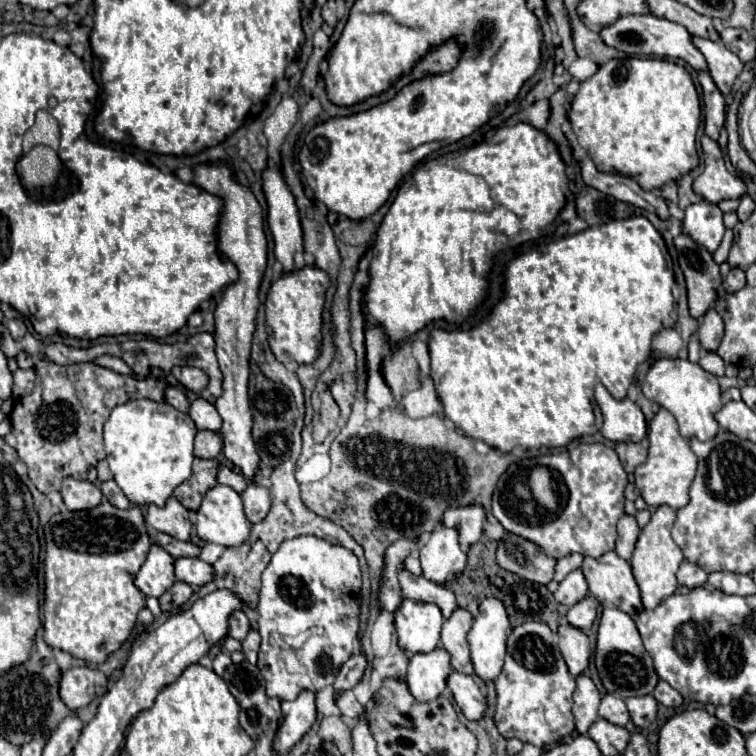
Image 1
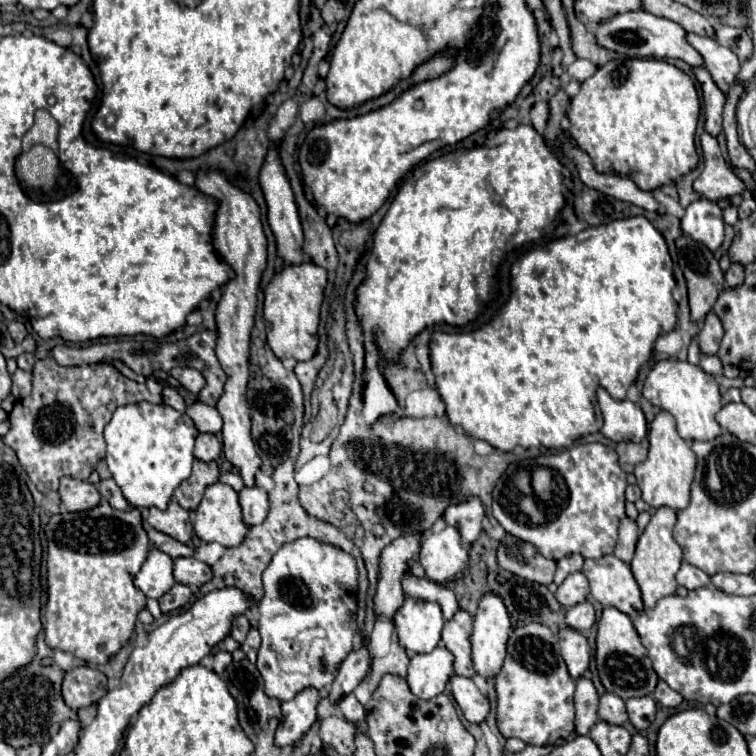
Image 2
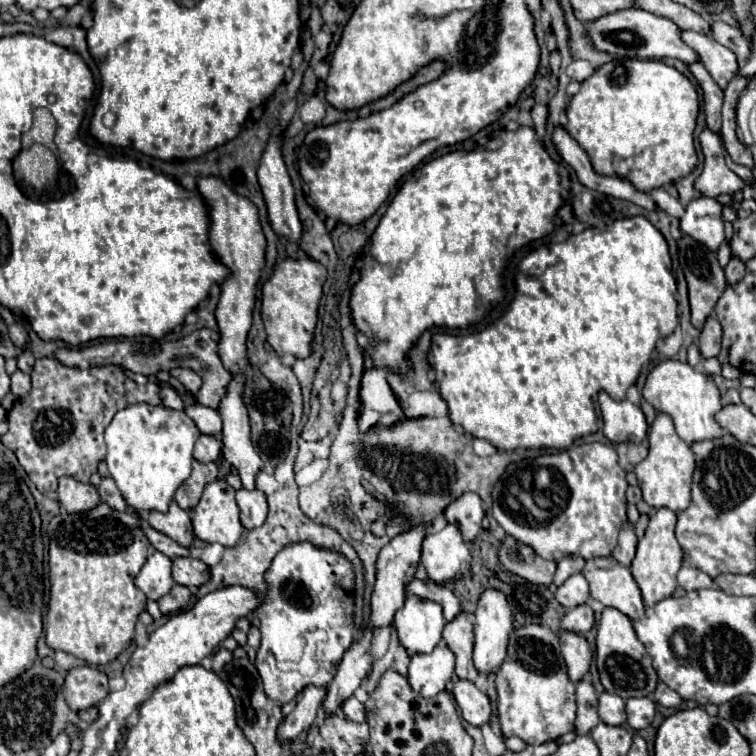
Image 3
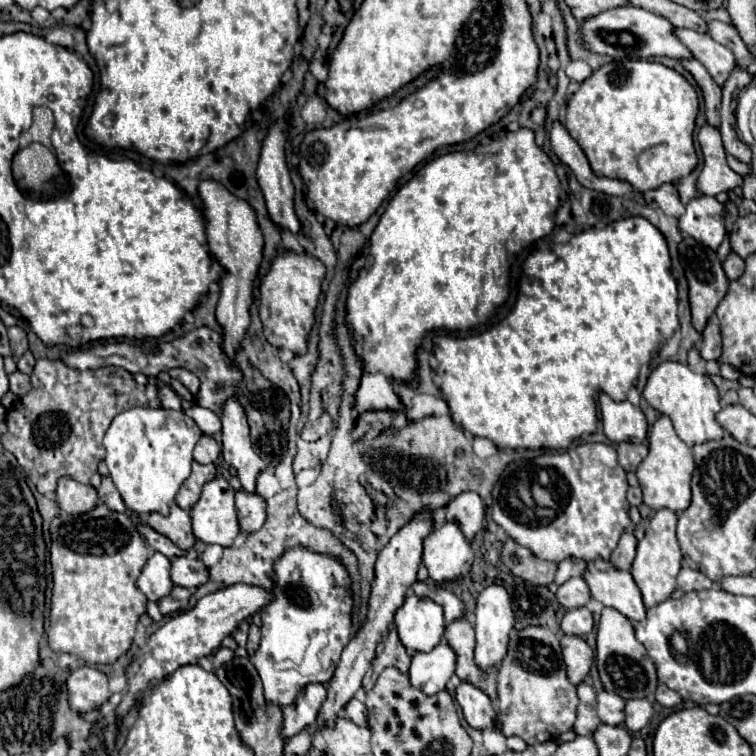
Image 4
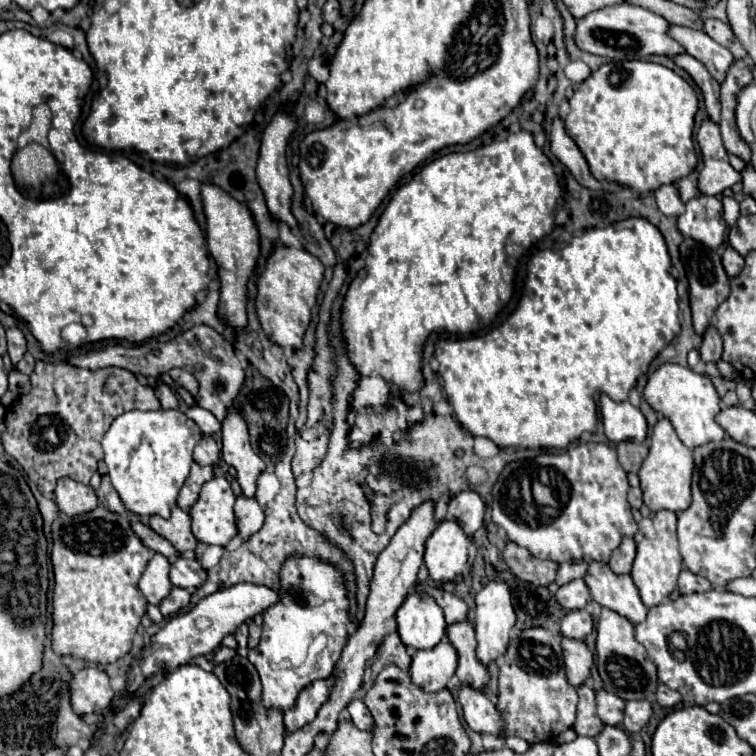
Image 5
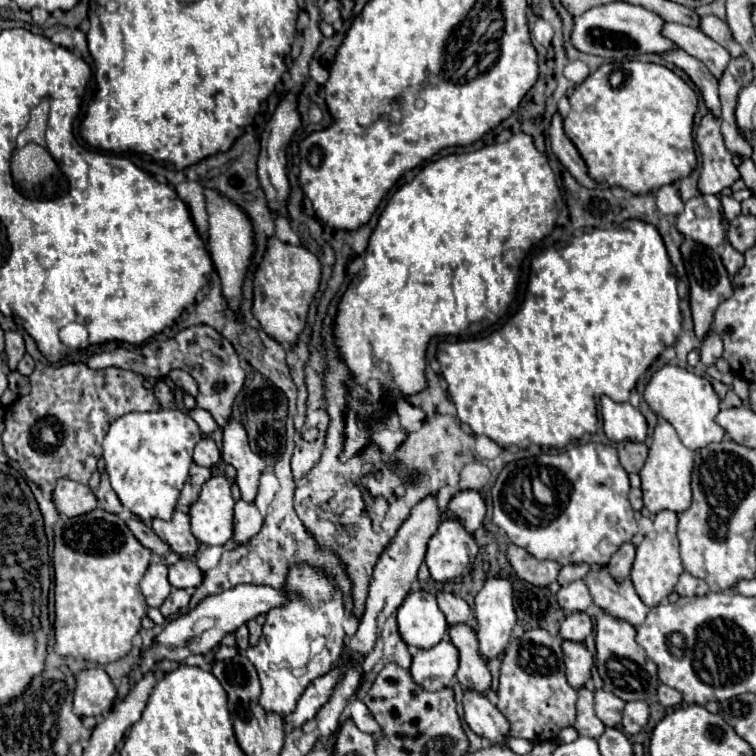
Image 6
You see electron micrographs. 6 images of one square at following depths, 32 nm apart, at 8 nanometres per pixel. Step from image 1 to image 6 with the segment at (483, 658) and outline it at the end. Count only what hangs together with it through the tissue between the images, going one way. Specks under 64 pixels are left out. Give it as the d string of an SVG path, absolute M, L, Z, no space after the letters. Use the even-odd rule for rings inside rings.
M486 580L484 588L476 594L474 616L478 620L480 656L492 660L504 654L510 630L516 624L512 584L508 580Z

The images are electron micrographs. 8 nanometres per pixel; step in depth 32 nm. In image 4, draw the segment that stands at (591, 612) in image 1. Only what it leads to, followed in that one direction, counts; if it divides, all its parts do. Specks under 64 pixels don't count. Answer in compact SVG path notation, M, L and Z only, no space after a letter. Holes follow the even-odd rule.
M586 606L568 610L562 618L562 632L564 634L584 636L592 630L592 626L594 626L594 618L592 618L592 612Z

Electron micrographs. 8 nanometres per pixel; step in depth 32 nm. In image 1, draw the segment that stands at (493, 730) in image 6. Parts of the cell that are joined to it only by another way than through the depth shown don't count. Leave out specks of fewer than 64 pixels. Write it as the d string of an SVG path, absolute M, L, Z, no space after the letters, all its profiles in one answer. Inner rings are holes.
M452 670L448 676L448 688L452 690L452 696L454 696L458 708L462 710L462 714L468 720L480 720L484 716L486 698L480 692L480 688L472 676Z

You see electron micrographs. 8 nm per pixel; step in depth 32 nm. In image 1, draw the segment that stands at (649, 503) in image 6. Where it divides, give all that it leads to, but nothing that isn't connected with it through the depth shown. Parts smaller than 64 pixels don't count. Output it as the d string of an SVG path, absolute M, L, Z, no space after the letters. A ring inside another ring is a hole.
M660 408L656 416L652 418L650 428L648 428L648 440L650 440L648 460L636 468L634 484L640 490L640 496L644 498L648 506L666 504L678 510L684 504L688 504L688 488L696 474L696 454L692 452L686 438L680 436L676 418L666 408Z

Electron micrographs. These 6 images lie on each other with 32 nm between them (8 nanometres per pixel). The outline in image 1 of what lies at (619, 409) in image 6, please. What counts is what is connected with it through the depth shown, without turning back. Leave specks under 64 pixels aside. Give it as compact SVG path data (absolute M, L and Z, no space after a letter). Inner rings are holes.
M602 384L594 388L594 398L604 416L604 438L612 442L640 442L646 436L644 414L632 400L612 398Z

